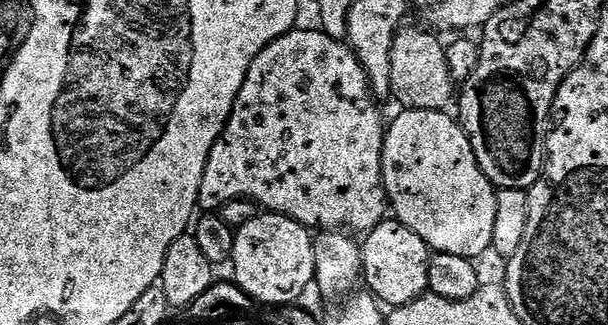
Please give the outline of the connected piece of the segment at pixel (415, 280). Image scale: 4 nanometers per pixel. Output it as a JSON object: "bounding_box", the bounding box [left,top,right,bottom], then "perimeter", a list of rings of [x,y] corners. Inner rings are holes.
{"bounding_box":[361,219,432,307],"perimeter":[[[384,219],[373,231],[366,234],[361,241],[363,254],[362,280],[367,281],[366,288],[384,306],[398,307],[408,305],[428,292],[429,263],[432,250],[421,239],[394,219]]]}

